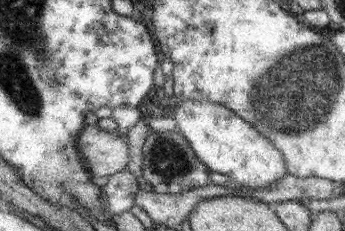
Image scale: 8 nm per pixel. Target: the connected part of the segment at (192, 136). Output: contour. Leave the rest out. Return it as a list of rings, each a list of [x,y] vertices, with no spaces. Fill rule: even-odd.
[[[191,98],[177,101],[173,118],[178,126],[177,131],[191,143],[197,159],[205,163],[209,171],[228,176],[233,187],[263,189],[275,185],[288,174],[284,156],[272,139],[262,135],[252,123],[245,122],[240,115],[227,106],[221,106],[221,103]]]

